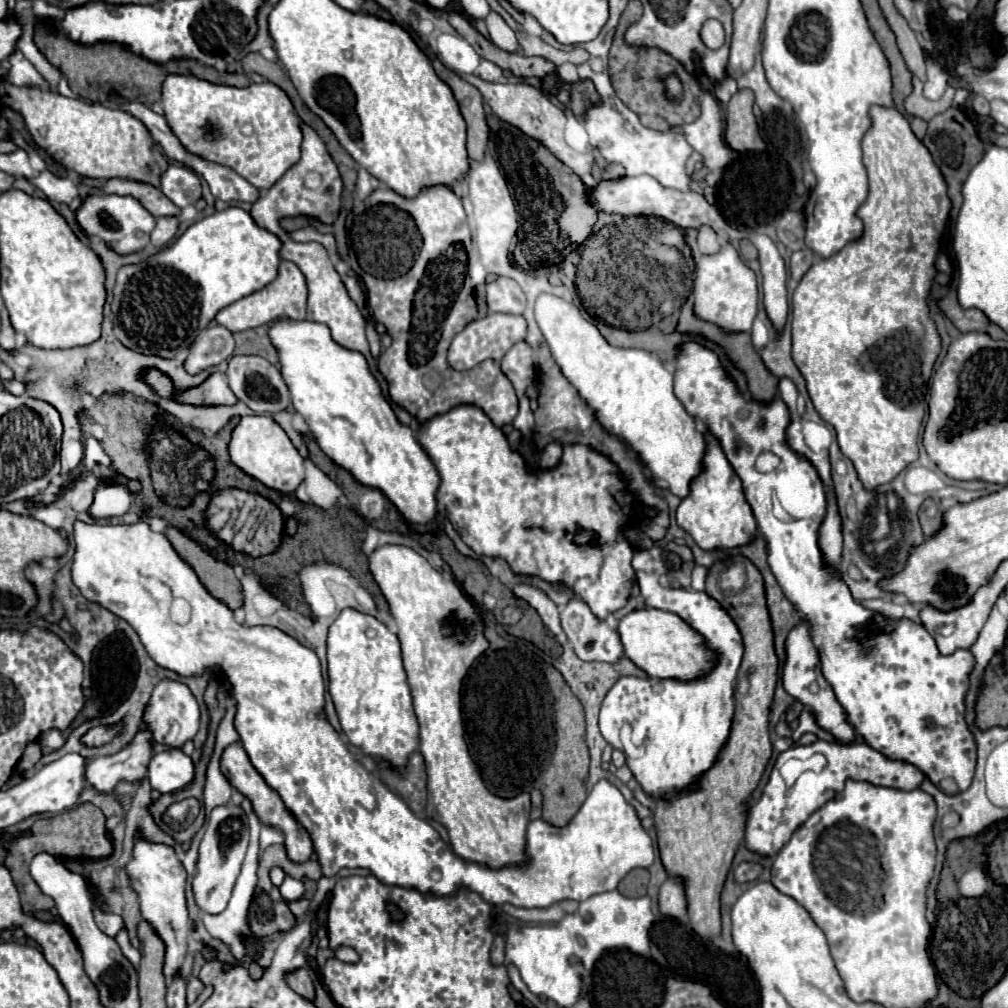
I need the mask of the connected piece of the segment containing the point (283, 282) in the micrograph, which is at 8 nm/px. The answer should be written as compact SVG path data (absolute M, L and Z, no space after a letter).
M283 260L279 266L279 276L271 284L233 302L231 306L225 306L223 310L217 312L215 320L217 320L217 324L225 326L231 332L241 332L247 328L257 328L257 326L269 324L277 318L305 320L305 306L307 306L307 280L303 278L303 272L293 262Z

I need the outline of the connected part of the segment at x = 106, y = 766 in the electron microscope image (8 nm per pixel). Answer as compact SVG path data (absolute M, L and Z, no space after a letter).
M141 724L133 742L115 756L95 758L85 766L85 780L99 792L113 790L121 780L139 782L147 774L149 758L153 756L151 736Z

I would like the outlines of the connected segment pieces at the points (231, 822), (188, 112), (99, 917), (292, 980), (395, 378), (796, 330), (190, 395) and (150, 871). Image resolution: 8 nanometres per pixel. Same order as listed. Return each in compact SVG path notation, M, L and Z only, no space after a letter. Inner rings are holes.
M219 806L211 812L205 836L199 846L197 872L193 876L193 896L199 910L207 914L221 914L227 908L231 898L231 890L235 886L235 878L239 878L239 870L249 844L249 824L247 816L239 806Z
M171 74L163 82L161 102L167 124L189 152L233 168L259 190L271 188L299 162L301 120L287 94L273 82L233 88L215 86L195 76Z
M95 908L93 914L95 914L97 926L111 938L115 938L119 934L119 930L123 930L123 926L125 926L117 914L103 914L99 908Z
M299 968L295 974L289 974L287 976L287 982L303 998L307 998L307 1000L315 998L315 986L313 986L313 982L309 978L309 972L305 968Z
M433 186L423 190L417 198L407 200L389 188L377 188L359 210L351 212L349 224L357 224L357 228L353 228L351 248L359 260L359 278L367 288L369 308L373 312L373 318L381 322L393 338L393 344L379 358L379 372L389 384L391 400L407 410L411 416L415 416L419 424L431 420L435 414L445 414L461 404L479 406L499 428L511 424L519 410L517 396L511 382L501 372L499 362L485 360L479 366L463 372L451 370L447 362L447 350L455 334L477 318L473 284L467 276L467 248L471 246L471 232L463 204L455 196L455 192L447 186ZM413 244L421 244L415 260Z
M873 106L869 114L871 114L871 120L873 120L873 126L865 134L863 144L861 144L863 146L863 162L865 162L865 168L869 172L869 196L867 196L865 204L857 210L857 216L863 222L863 234L857 240L849 242L835 256L815 262L815 266L811 266L811 270L807 270L807 274L799 280L799 286L793 292L793 300L791 300L790 305L792 310L792 358L795 366L799 368L799 372L805 378L809 398L811 398L817 414L827 424L831 424L835 428L839 448L841 448L843 456L849 458L855 464L855 470L857 470L863 486L867 490L873 490L881 484L891 482L901 470L907 468L907 464L915 462L917 456L919 456L917 434L919 434L921 420L923 420L923 414L925 414L927 386L929 386L929 378L931 378L931 372L933 372L933 364L935 364L939 352L941 352L941 336L937 332L935 320L931 318L927 300L931 296L933 280L935 280L935 274L937 274L935 262L937 262L939 242L941 242L941 238L945 234L945 228L947 228L951 200L947 196L947 182L943 182L943 174L939 174L939 168L935 166L935 160L931 158L931 152L911 132L909 122L895 108Z
M215 370L195 390L183 394L183 402L189 406L235 406L237 398L227 386L225 374Z
M135 840L133 860L127 864L127 872L131 876L131 884L141 898L141 914L143 920L151 924L155 934L165 944L165 964L163 974L165 978L175 978L179 970L185 968L187 960L187 940L189 940L189 916L185 906L185 868L175 858L175 850L165 844L151 844L145 840Z

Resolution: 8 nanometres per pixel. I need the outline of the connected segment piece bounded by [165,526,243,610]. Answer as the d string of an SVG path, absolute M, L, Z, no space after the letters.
M173 526L167 528L165 536L171 542L171 546L177 550L177 554L189 566L193 566L201 584L209 590L211 596L225 602L231 610L237 610L243 606L241 584L229 564L215 560L199 542L187 538L183 532L179 532Z

